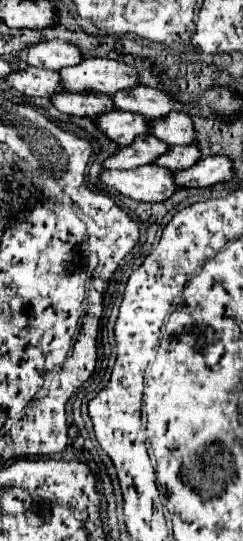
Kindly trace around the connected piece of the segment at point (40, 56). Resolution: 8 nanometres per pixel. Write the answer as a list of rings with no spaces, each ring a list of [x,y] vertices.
[[[42,41],[36,43],[28,49],[28,65],[40,67],[40,69],[50,69],[50,71],[60,71],[64,67],[72,67],[82,63],[82,53],[78,45],[68,43],[68,41]]]

